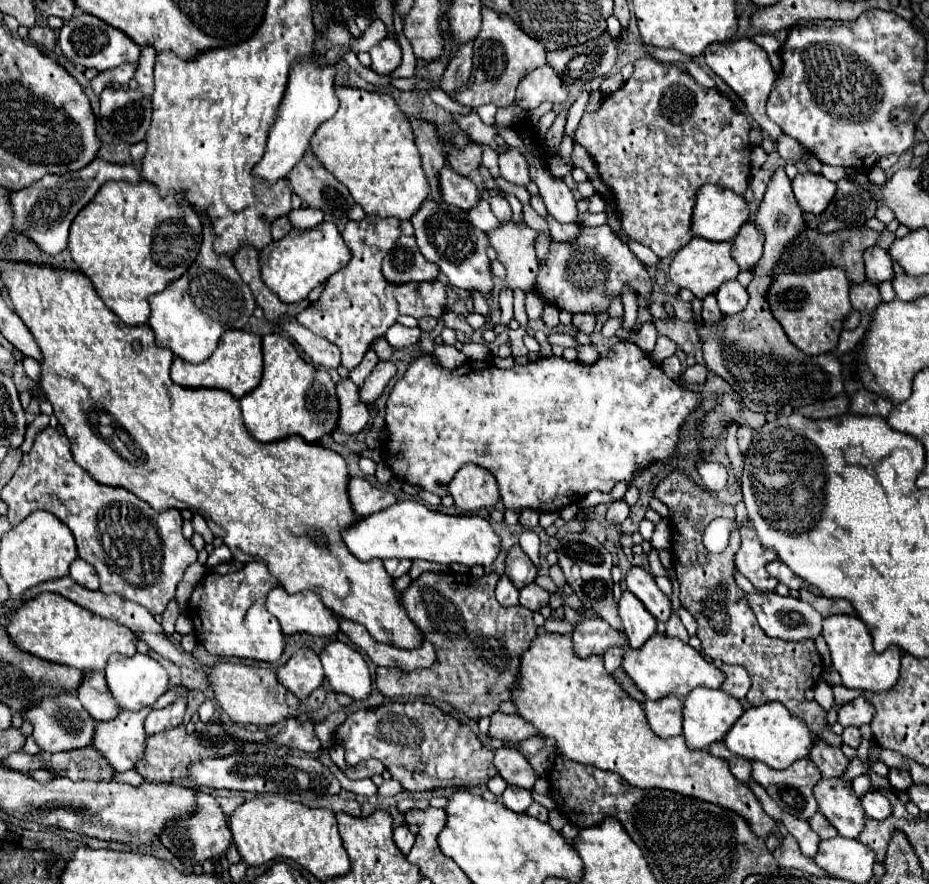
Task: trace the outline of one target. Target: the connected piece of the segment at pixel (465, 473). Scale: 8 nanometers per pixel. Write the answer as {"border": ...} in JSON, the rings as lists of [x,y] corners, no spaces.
{"border":[[[463,466],[449,484],[449,494],[455,506],[463,512],[477,512],[481,508],[495,508],[499,502],[499,488],[495,478],[479,466]]]}

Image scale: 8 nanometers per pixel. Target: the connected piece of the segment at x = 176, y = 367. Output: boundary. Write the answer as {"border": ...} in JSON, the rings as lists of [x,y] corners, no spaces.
{"border":[[[229,330],[223,332],[217,350],[203,364],[189,364],[181,358],[175,358],[171,366],[171,380],[185,388],[219,388],[231,392],[235,398],[241,398],[259,384],[261,372],[263,372],[261,336],[245,330]]]}

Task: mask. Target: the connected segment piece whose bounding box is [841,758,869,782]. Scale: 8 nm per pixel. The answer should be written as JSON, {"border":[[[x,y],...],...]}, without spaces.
{"border":[[[855,758],[855,760],[851,760],[851,762],[849,762],[849,768],[845,770],[845,776],[841,776],[841,780],[851,782],[853,778],[857,778],[859,774],[865,774],[867,770],[869,770],[869,766],[867,766],[867,764],[863,764],[859,758]]]}

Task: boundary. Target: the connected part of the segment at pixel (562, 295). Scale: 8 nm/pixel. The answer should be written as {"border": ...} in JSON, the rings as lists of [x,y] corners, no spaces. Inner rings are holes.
{"border":[[[607,224],[597,226],[597,228],[583,228],[579,232],[579,236],[571,242],[551,242],[547,258],[543,262],[539,262],[539,274],[537,274],[537,282],[535,282],[537,294],[547,304],[557,306],[559,310],[567,310],[573,316],[607,312],[613,298],[621,300],[623,288],[631,288],[635,292],[635,296],[639,296],[645,302],[649,302],[649,298],[651,298],[651,278],[649,278],[645,264],[627,248],[625,242],[621,242],[621,238]]]}

